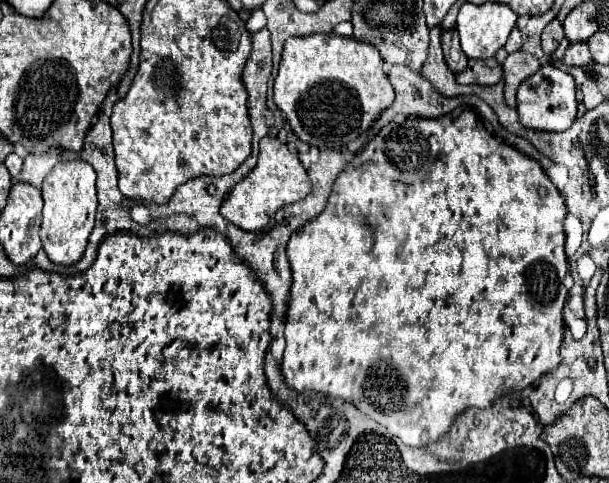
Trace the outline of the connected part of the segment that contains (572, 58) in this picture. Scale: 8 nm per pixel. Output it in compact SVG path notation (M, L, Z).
M582 41L582 43L574 43L574 45L568 45L566 53L564 53L564 59L562 59L566 65L580 65L580 67L588 67L592 57L590 57L590 51L588 51L588 45Z

